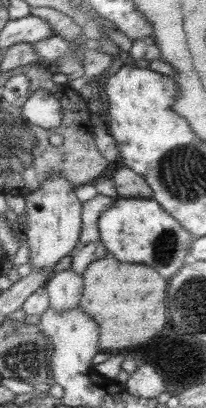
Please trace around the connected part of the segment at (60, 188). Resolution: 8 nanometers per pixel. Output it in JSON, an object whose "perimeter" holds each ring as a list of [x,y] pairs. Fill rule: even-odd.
{"perimeter":[[[54,176],[50,180],[44,180],[42,186],[26,196],[26,229],[24,241],[30,248],[29,262],[32,269],[40,269],[52,274],[52,267],[64,256],[68,256],[72,249],[79,243],[82,227],[82,203],[78,200],[76,188],[66,182],[62,176]]]}

